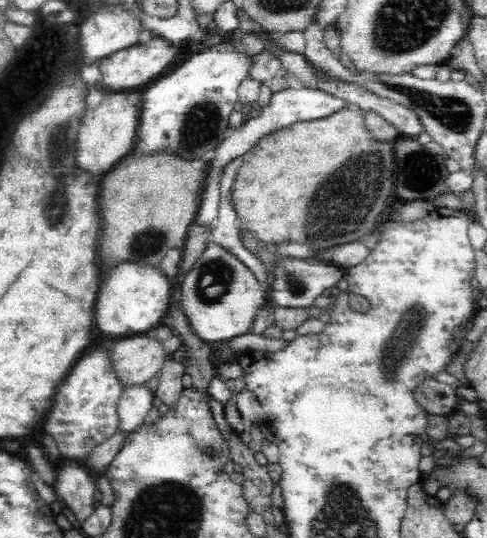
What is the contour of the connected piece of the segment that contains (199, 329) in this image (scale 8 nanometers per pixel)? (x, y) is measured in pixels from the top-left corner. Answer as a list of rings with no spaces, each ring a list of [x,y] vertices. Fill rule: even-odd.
[[[209,242],[181,285],[181,304],[192,330],[204,342],[227,341],[252,333],[253,321],[265,303],[263,290],[255,274],[235,256]]]

